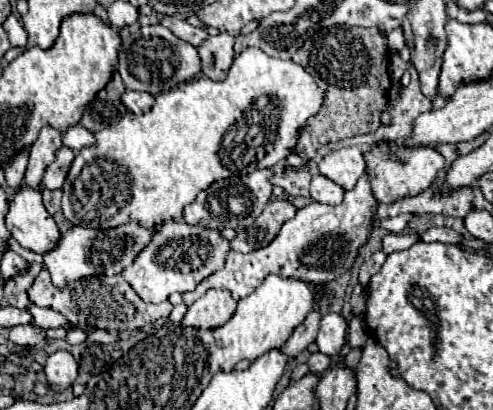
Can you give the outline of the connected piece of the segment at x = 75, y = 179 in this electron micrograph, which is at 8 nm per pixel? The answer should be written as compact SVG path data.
M247 47L235 57L223 81L211 81L209 77L189 79L179 87L157 95L149 113L133 115L127 111L119 123L97 131L97 143L81 149L67 173L63 183L63 215L69 223L91 229L111 229L129 221L153 227L161 221L177 219L181 217L183 207L213 181L247 175L287 159L287 155L293 153L299 129L309 117L321 111L323 101L325 93L321 93L319 85L309 77L303 65L297 65L291 59L269 57L257 47Z

